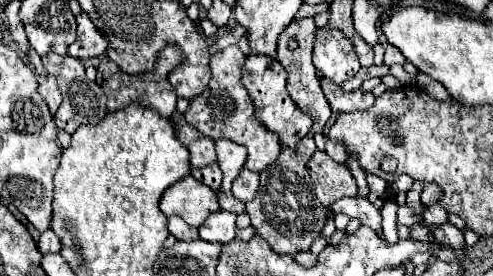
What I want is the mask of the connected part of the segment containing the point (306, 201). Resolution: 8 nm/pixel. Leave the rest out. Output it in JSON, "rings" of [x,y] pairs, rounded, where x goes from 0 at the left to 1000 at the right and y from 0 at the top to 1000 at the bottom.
{"rings":[[[631,493],[606,507],[598,536],[574,536],[562,587],[529,623],[525,688],[517,717],[505,725],[509,739],[501,746],[501,775],[509,783],[509,819],[570,928],[598,928],[602,913],[627,906],[635,870],[647,862],[655,812],[663,797],[655,739],[647,739],[639,710],[639,681],[619,609],[623,580],[635,565],[639,543],[643,529]]]}

